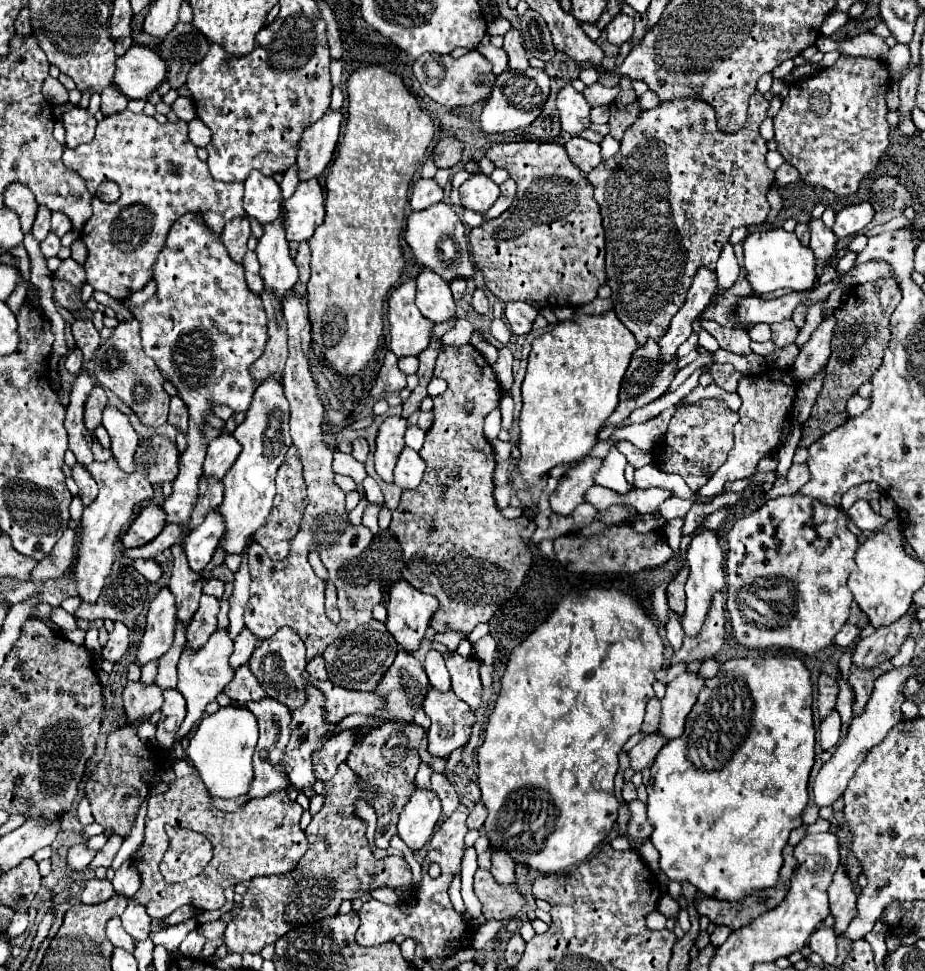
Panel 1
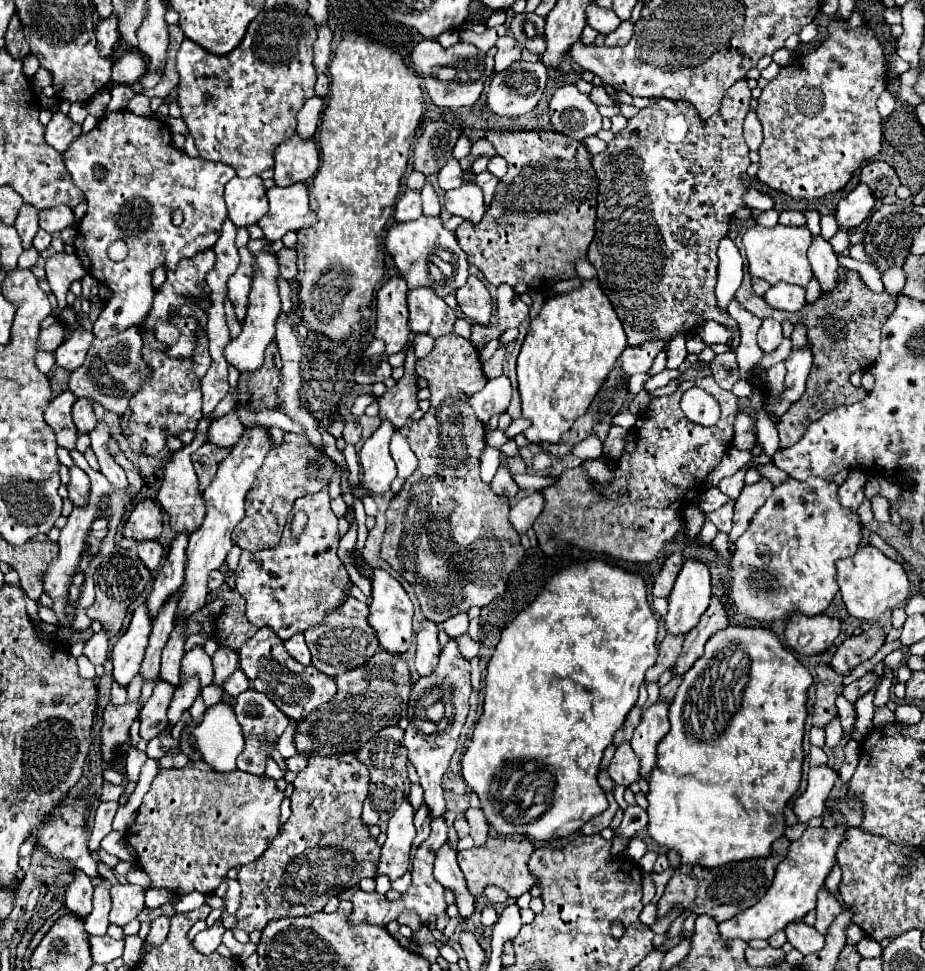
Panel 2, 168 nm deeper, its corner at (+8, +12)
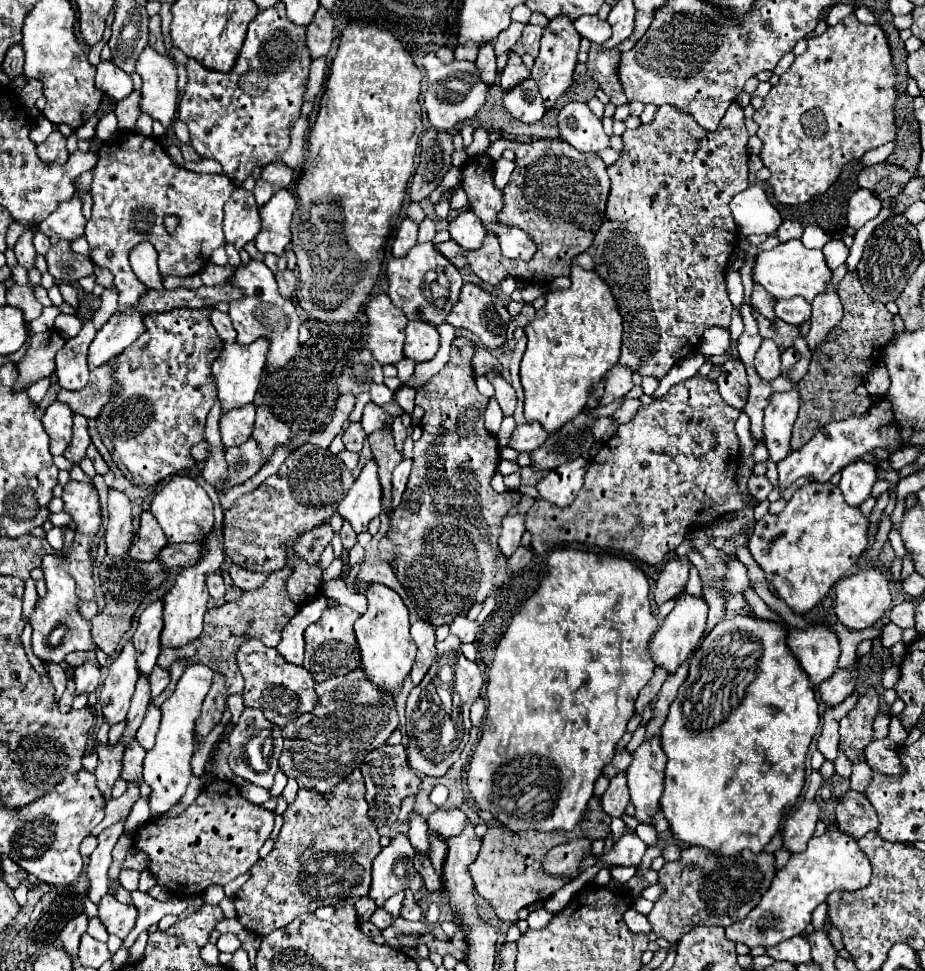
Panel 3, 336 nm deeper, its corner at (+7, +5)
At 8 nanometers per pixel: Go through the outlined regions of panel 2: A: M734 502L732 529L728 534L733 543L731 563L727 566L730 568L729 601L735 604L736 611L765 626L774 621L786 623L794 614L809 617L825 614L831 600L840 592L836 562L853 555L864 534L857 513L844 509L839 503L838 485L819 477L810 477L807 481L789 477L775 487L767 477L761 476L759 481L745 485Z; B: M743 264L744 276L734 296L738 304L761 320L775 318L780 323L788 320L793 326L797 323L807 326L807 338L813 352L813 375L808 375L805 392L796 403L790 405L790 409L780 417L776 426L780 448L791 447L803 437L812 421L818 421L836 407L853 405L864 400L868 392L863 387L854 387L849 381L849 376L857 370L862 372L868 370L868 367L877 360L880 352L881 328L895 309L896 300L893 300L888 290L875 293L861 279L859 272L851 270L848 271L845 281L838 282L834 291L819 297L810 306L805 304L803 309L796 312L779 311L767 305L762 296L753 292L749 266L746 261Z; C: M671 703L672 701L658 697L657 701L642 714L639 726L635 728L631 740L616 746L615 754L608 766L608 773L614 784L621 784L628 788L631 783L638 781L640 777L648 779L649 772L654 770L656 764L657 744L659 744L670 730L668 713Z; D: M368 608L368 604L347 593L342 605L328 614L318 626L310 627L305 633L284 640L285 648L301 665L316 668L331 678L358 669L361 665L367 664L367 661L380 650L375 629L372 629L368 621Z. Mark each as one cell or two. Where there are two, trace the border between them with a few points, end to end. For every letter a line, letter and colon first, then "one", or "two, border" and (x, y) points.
A: two, border (775, 487), (750, 518), (746, 529), (732, 542)
B: one
C: two, border (630, 741), (630, 747), (639, 759), (640, 776)
D: two, border (303, 634), (311, 655), (311, 666)

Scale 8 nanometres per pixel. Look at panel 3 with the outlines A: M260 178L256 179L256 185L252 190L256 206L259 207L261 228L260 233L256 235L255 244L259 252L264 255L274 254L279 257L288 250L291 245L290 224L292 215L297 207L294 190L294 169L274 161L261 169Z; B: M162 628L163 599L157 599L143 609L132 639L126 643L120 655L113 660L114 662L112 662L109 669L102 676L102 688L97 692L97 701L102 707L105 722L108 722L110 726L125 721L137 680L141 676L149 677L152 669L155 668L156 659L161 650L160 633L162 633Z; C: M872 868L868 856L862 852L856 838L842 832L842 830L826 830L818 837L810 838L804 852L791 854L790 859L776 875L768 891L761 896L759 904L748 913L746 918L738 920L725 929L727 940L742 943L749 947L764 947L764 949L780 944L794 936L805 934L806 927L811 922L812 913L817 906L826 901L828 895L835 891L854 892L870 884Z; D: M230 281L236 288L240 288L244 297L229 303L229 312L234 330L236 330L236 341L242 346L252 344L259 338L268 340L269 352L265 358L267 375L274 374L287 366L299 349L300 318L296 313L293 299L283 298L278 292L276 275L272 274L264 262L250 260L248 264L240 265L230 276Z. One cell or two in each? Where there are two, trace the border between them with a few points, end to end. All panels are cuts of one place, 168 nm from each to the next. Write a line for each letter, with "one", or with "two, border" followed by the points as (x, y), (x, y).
A: two, border (289, 189), (283, 188), (277, 191), (259, 207)
B: two, border (131, 640), (135, 651), (135, 665), (139, 676)
C: one
D: one

